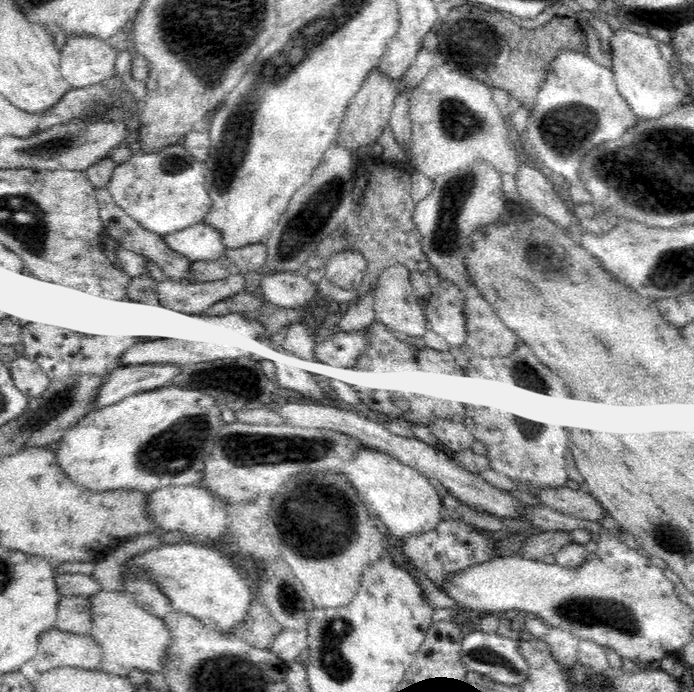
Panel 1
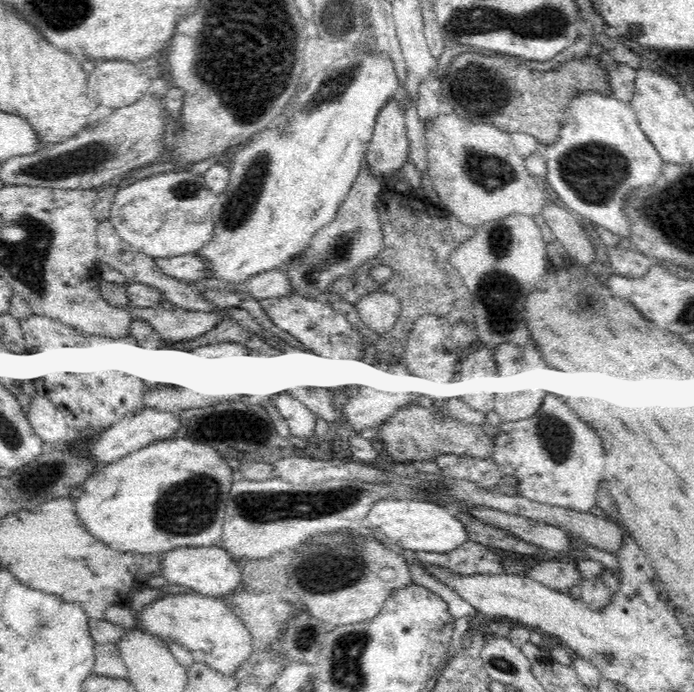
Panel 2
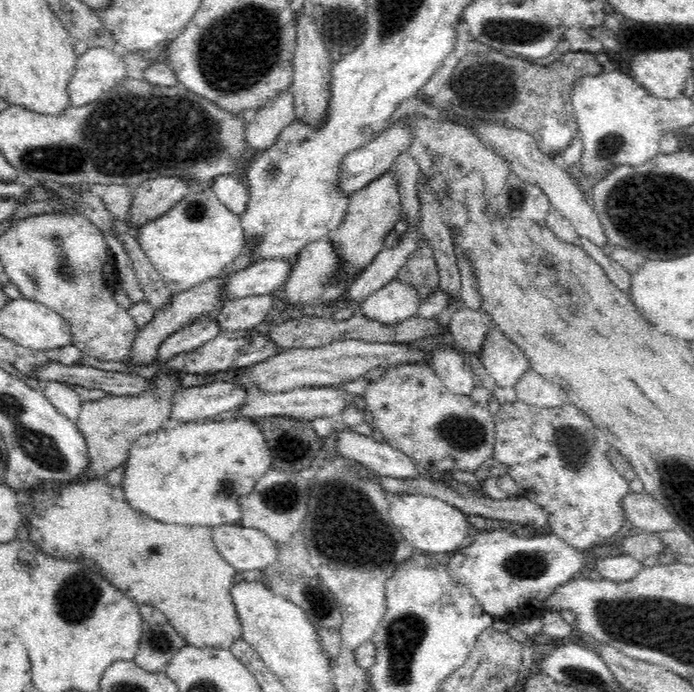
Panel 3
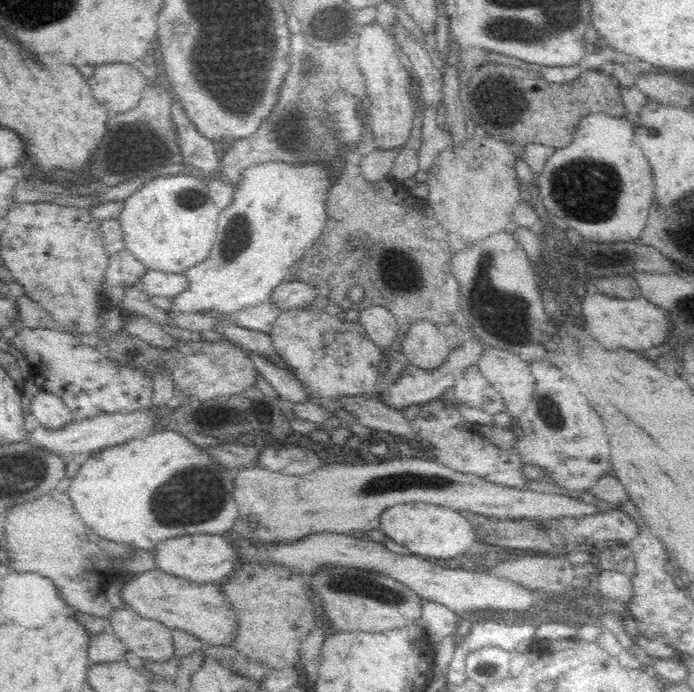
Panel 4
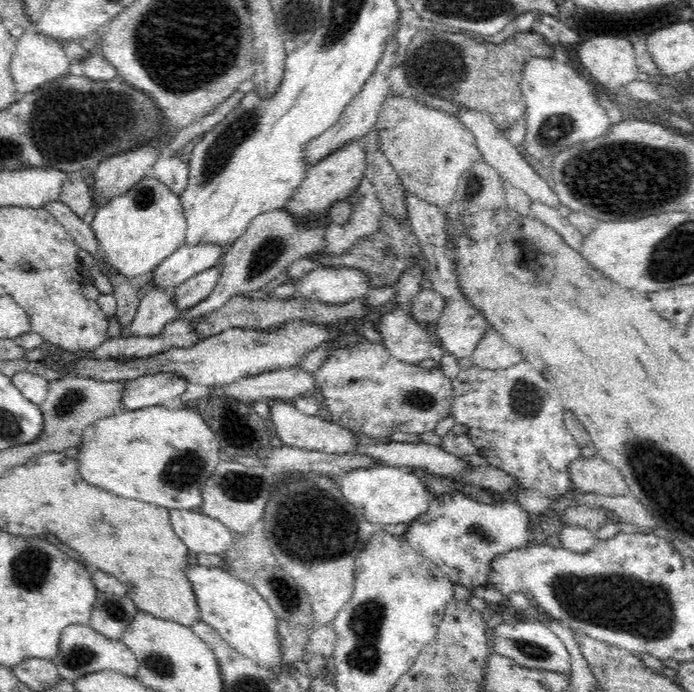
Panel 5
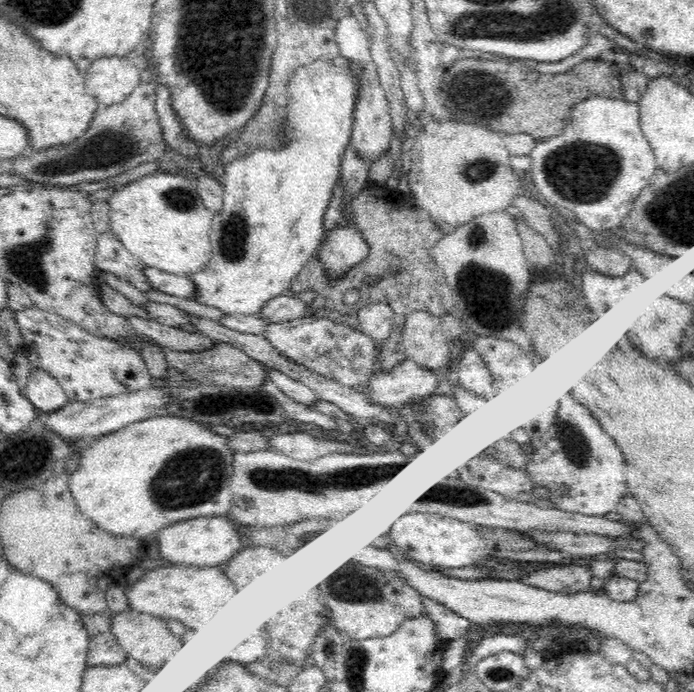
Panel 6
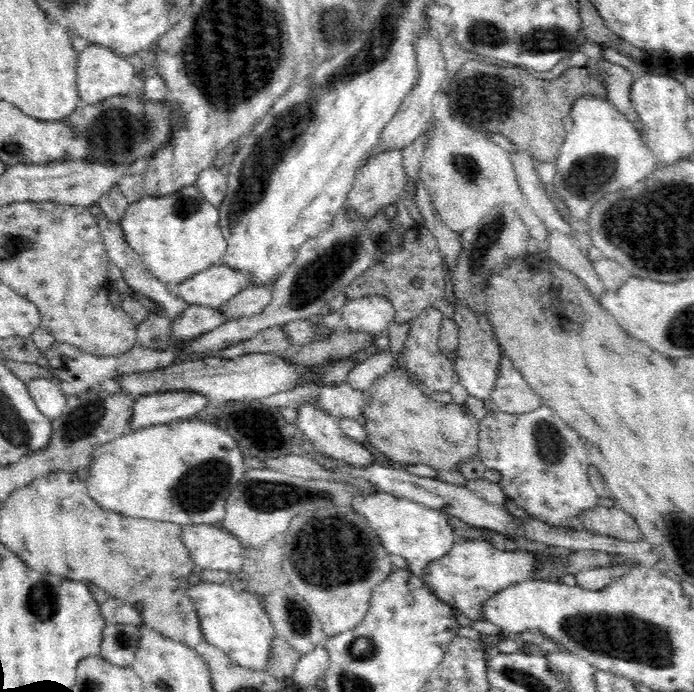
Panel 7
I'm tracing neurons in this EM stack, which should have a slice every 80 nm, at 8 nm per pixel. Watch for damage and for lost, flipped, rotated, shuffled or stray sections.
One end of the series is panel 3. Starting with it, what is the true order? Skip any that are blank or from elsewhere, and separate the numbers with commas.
3, 5, 7, 1, 2, 6, 4

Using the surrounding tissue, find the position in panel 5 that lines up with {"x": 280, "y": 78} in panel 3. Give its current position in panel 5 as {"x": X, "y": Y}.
{"x": 235, "y": 71}

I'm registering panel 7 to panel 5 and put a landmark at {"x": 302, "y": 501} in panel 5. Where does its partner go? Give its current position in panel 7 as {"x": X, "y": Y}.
{"x": 322, "y": 517}

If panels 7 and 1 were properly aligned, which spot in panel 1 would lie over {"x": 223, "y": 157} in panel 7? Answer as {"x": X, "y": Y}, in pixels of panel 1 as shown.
{"x": 207, "y": 116}

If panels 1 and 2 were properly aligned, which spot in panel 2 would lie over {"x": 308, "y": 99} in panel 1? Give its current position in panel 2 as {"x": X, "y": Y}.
{"x": 329, "y": 145}

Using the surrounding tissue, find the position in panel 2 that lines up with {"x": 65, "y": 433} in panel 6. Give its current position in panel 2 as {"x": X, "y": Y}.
{"x": 67, "y": 463}

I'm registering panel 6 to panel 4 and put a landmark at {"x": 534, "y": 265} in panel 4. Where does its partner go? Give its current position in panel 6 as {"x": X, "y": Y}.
{"x": 526, "y": 246}

